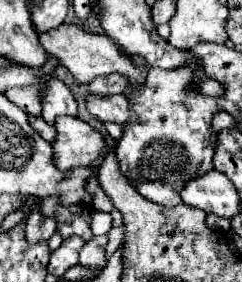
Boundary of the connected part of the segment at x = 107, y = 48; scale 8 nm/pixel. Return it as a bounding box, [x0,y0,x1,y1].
[39,24,147,90]

